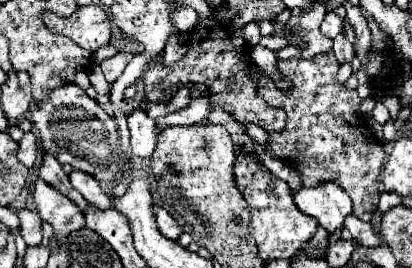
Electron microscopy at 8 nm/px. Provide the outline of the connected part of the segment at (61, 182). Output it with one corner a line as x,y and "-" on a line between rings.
45,153
45,161
43,161
43,167
41,167
41,171
39,171
39,177
41,177
41,179
47,179
47,183
51,183
51,187
55,187
57,191
63,191
63,195
67,195
69,199
75,199
77,207
79,207
83,213
87,211
89,203
83,199
83,195
79,195
79,193
71,187
69,177
65,175
61,163
59,163
53,155

